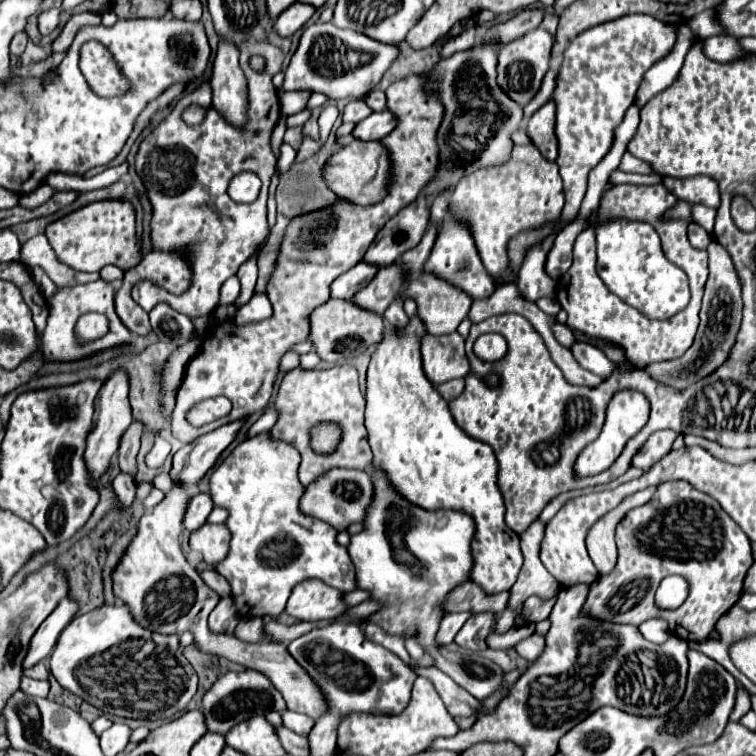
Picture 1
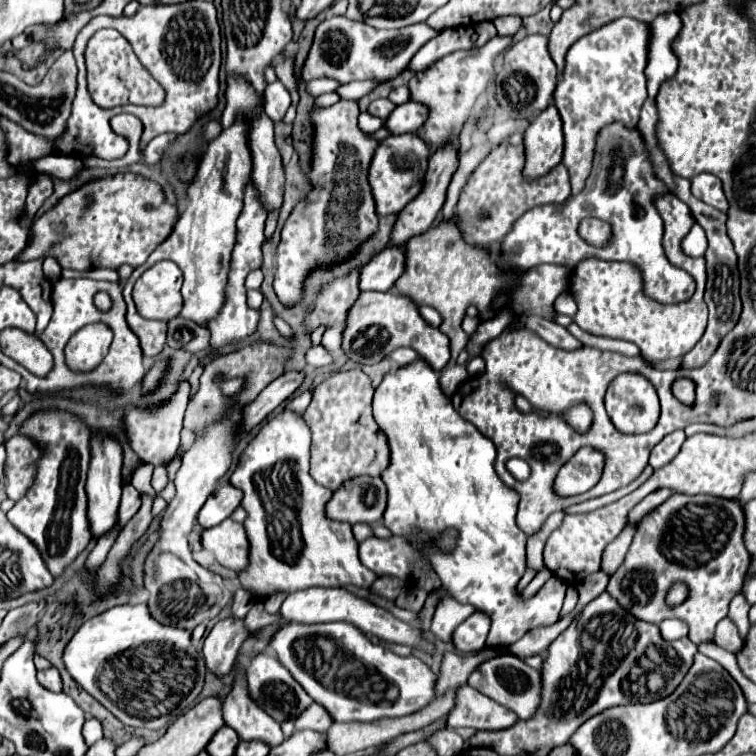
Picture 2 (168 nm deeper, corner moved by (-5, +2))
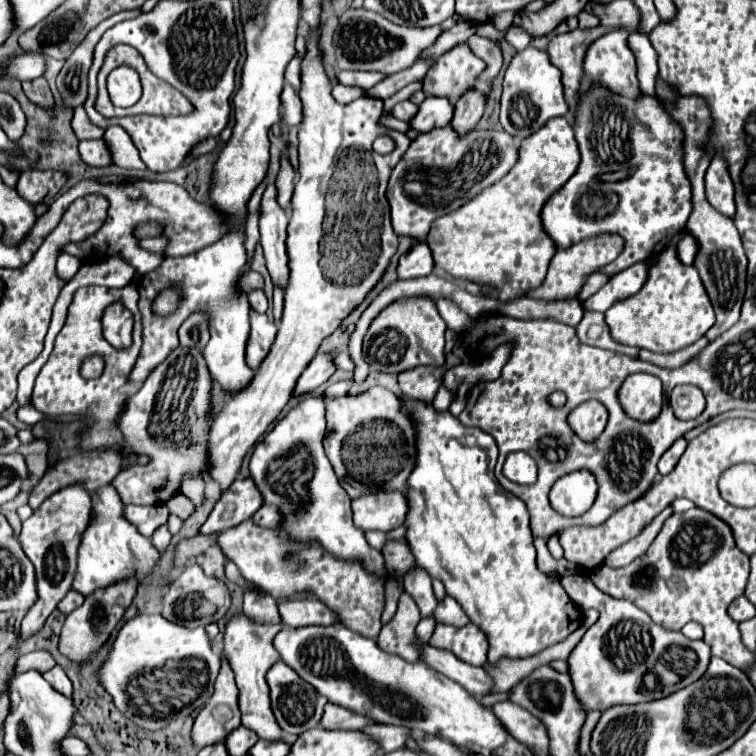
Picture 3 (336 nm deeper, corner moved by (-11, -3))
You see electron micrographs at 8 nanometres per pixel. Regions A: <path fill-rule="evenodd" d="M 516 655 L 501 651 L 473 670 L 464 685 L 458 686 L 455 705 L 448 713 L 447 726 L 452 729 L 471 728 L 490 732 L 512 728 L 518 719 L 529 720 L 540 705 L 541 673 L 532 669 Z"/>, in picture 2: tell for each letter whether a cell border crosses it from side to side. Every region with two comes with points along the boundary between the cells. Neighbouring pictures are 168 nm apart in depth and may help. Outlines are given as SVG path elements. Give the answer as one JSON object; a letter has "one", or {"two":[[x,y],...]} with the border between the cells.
{"A":{"two":[[466,684],[509,708],[518,718]]}}

